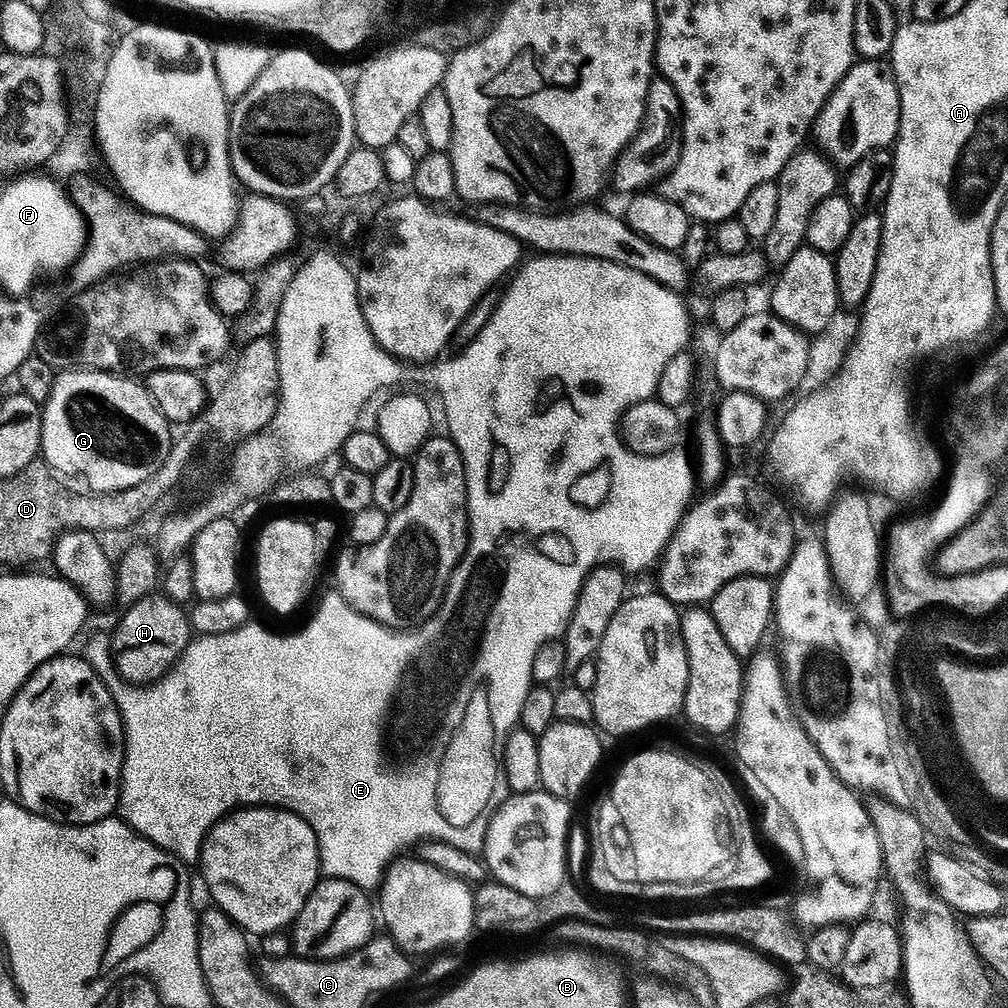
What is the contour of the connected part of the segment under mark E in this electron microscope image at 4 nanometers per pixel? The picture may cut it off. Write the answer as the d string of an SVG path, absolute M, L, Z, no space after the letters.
M543 254L537 255L532 259L536 260L530 261L528 265L525 263L511 277L511 280L513 280L512 285L508 288L508 293L505 291L501 295L498 310L494 310L494 318L490 318L490 322L486 322L482 334L478 334L475 342L459 353L460 361L457 364L450 365L448 368L448 397L444 400L444 416L448 419L446 432L458 446L458 450L464 459L464 474L468 478L468 526L470 535L468 537L468 551L464 553L463 560L460 561L460 565L457 566L455 574L452 575L452 580L449 582L447 590L444 591L444 600L440 604L440 609L429 620L425 620L423 624L413 626L407 630L387 628L386 625L374 622L370 618L363 616L362 613L354 611L340 597L339 591L332 590L332 593L321 602L320 609L316 612L316 617L297 636L271 636L262 625L256 624L256 622L249 622L246 627L234 630L234 634L229 636L202 636L193 639L187 650L182 654L179 662L168 672L168 675L163 676L156 684L137 686L124 683L119 675L116 674L112 674L112 677L110 675L107 677L108 689L112 692L114 702L120 711L120 717L124 719L124 777L120 783L119 815L124 823L128 824L140 836L147 838L151 844L158 846L168 855L180 861L181 864L185 866L195 865L199 861L200 852L204 849L204 841L208 839L208 833L212 831L212 827L220 823L224 817L232 815L241 806L244 808L279 808L285 812L293 812L295 816L301 816L312 827L314 834L318 838L320 866L323 875L334 880L345 880L365 890L379 889L394 861L403 857L407 853L404 851L411 844L418 843L423 836L440 836L442 843L453 844L454 847L461 848L464 852L483 853L484 839L488 833L488 820L484 818L479 820L479 816L480 812L486 811L485 813L487 813L489 811L488 803L491 802L492 795L496 792L496 779L499 781L502 776L502 764L498 759L498 741L507 740L510 733L517 731L520 715L522 714L522 705L526 702L526 694L530 694L530 690L534 687L532 671L534 670L534 658L538 658L538 650L542 650L542 646L546 646L550 642L560 640L563 637L571 616L574 614L578 594L582 590L588 575L596 568L615 566L624 569L625 573L633 574L632 572L642 572L646 568L652 567L653 569L663 557L668 548L668 543L672 541L672 535L676 533L676 527L683 522L684 513L688 511L694 502L692 490L696 484L698 485L698 478L694 473L694 464L693 461L691 464L688 460L676 460L677 453L675 451L667 452L664 456L640 456L637 452L632 452L620 439L620 419L630 406L634 406L638 402L646 402L655 397L656 387L662 378L662 370L666 370L667 364L670 363L670 358L674 358L678 353L685 351L689 347L687 345L688 312L684 309L683 302L680 301L682 299L681 293L672 292L666 286L662 286L626 266L618 266L614 262L582 258L581 256L546 256Z

